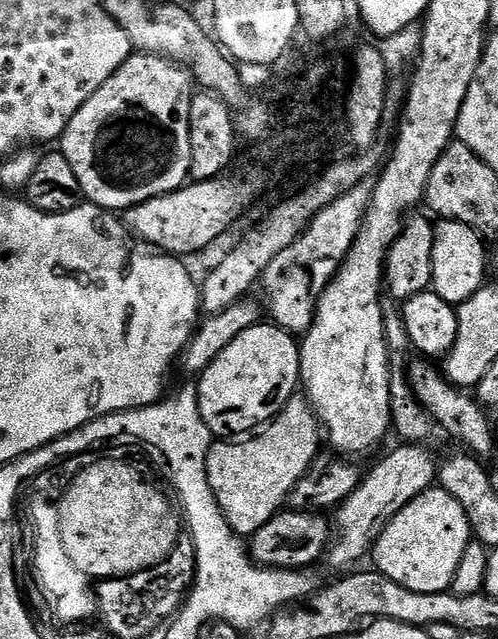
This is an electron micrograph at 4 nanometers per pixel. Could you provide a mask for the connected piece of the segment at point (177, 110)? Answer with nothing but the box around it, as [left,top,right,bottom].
[60,52,190,212]

